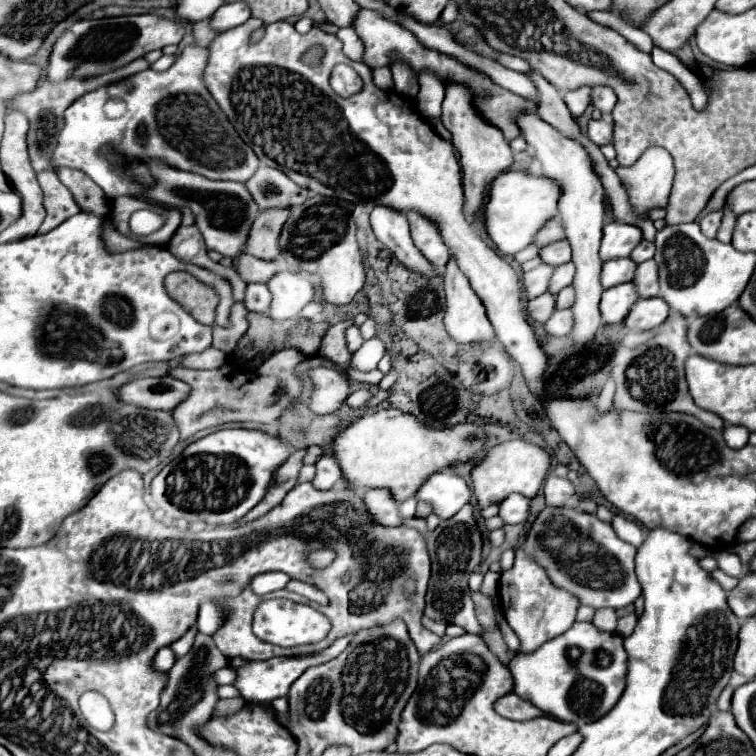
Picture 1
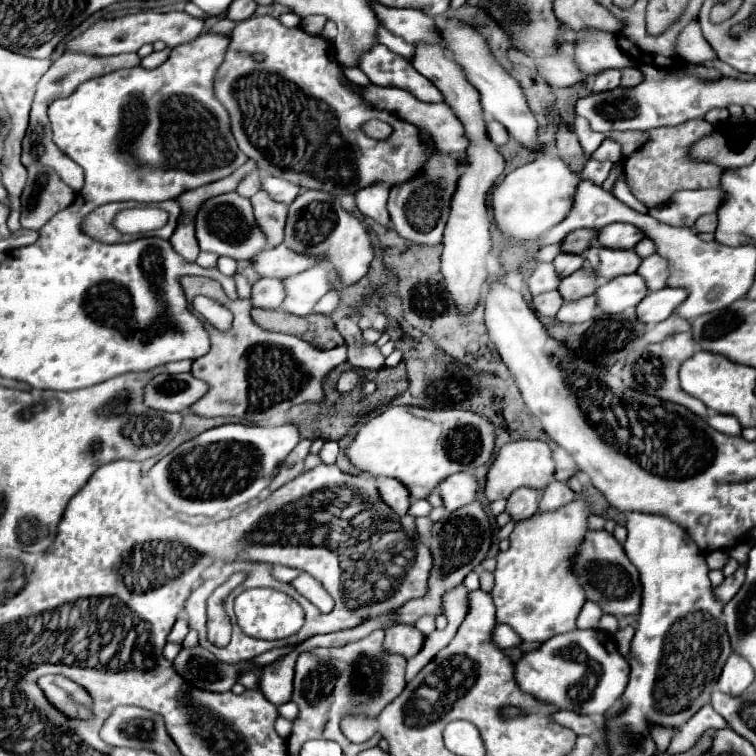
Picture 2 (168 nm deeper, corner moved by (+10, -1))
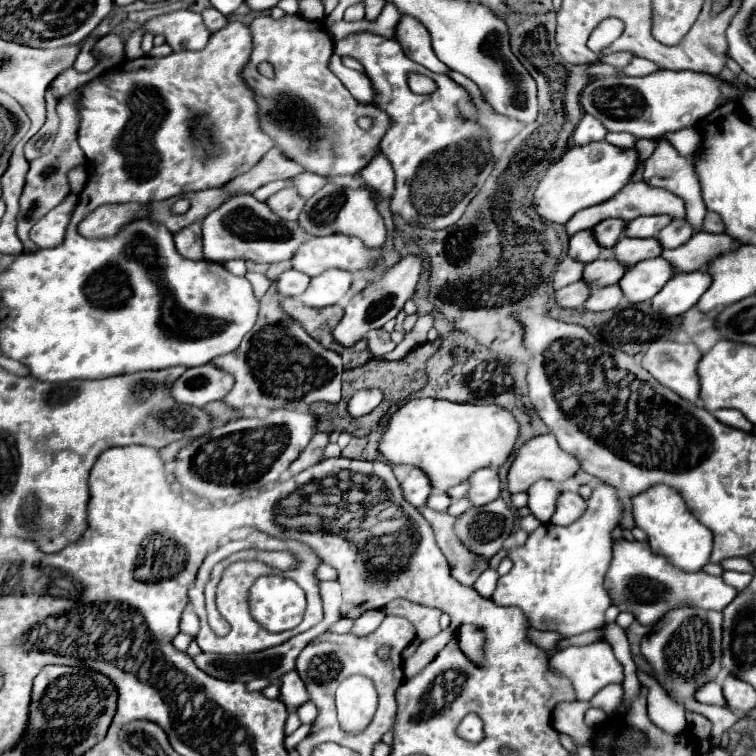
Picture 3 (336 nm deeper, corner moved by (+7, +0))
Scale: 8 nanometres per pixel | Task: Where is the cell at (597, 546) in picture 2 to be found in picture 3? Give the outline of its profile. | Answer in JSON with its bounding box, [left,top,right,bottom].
[604,540,736,626]

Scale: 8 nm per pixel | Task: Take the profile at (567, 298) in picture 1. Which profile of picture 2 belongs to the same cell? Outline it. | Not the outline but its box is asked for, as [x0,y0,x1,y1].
[559,267,599,301]

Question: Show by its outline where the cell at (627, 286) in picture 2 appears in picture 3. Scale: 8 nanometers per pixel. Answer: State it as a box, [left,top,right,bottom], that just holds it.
[618,258,672,304]

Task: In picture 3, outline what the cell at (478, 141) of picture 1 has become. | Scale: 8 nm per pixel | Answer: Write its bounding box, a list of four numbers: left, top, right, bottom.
[396,16,450,74]

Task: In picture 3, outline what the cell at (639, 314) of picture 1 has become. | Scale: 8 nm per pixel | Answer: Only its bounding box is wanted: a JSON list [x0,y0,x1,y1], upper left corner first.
[652,270,710,316]

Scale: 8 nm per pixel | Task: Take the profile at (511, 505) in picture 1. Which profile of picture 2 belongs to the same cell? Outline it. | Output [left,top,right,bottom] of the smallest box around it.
[507,487,539,521]

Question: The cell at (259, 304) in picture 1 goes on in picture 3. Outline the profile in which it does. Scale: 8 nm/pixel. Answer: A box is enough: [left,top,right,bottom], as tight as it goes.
[276,270,310,298]

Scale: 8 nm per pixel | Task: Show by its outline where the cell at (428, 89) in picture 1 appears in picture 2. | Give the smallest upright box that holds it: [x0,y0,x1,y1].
[377,23,413,59]

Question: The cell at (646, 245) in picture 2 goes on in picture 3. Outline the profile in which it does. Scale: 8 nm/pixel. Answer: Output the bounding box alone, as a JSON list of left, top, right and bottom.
[658,220,694,248]

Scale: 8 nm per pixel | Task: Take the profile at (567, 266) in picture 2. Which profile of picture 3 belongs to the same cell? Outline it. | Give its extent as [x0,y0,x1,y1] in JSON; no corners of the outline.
[568,230,602,264]

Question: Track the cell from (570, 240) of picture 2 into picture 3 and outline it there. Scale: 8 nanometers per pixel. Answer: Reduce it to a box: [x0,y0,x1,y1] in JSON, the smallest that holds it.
[592,220,626,248]

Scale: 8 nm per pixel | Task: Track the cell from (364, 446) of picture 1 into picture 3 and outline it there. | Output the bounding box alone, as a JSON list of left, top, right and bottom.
[378,398,518,492]

